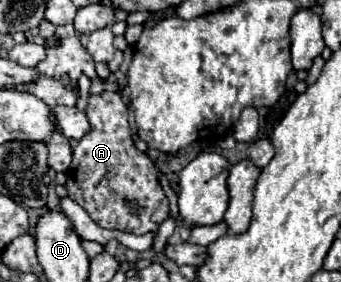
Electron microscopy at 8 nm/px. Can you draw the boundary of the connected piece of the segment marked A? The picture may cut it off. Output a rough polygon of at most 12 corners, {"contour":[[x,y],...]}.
{"contour":[[117,92],[89,96],[69,198],[101,228],[169,214]]}

